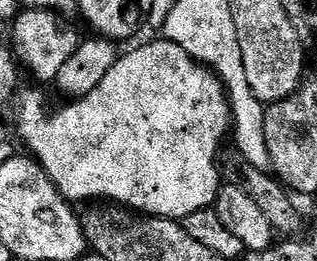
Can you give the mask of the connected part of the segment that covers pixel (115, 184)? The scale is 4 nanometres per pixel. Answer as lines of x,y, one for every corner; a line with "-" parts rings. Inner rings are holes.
158,40
159,42
147,42
136,50
131,50
127,55
116,57
113,68
105,75
105,80
93,88
83,98
68,101
68,106
59,106
56,110
47,111
47,102
39,90
27,90
23,99
19,102
19,138
28,146
30,157
38,162
39,167
49,176
51,183
61,192
61,196
72,204
79,202
90,203
92,200
106,200
111,204
118,204
128,210
142,212
153,218
174,218
182,220
193,212
214,207
215,197
221,189
221,147
224,145
223,137
228,137
232,129
231,104
227,96
227,90
211,67
196,62
191,58
185,48
181,48
176,42

